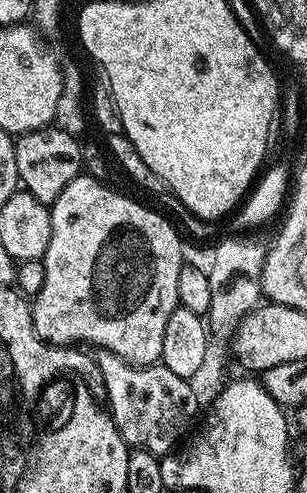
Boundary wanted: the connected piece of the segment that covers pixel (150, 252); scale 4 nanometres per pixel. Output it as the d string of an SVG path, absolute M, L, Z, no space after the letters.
M89 173L77 175L65 187L64 193L60 193L60 197L56 197L56 201L50 207L52 237L48 241L46 255L41 259L44 265L44 285L40 289L40 293L33 296L32 299L34 328L39 339L55 345L91 343L94 349L116 353L124 362L132 363L135 367L149 367L161 360L164 349L164 325L168 325L168 317L172 317L172 313L178 308L176 284L180 278L180 269L184 266L184 259L182 259L183 236L180 234L179 228L161 210L158 211L153 211L152 208L145 207L144 204L137 203L136 200L129 199L128 196L121 195L120 192L113 191L110 187L105 187L100 180L93 179Z

